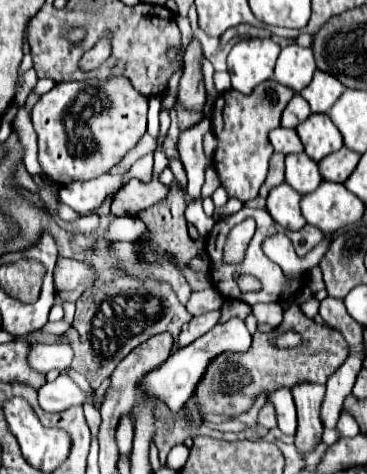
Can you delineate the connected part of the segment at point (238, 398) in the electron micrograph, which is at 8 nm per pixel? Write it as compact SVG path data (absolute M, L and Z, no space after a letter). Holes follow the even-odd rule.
M292 303L284 311L284 321L270 333L256 331L253 335L252 347L246 353L226 353L216 357L202 379L202 385L194 391L194 397L186 403L188 411L192 413L194 421L200 421L200 413L222 413L222 415L240 415L254 405L258 395L270 395L282 387L292 389L300 383L320 383L324 385L328 377L346 361L348 357L348 343L344 341L342 333L332 327L316 325L308 319L296 303ZM296 331L302 337L302 343L292 349L280 349L272 345L272 341L286 333Z

